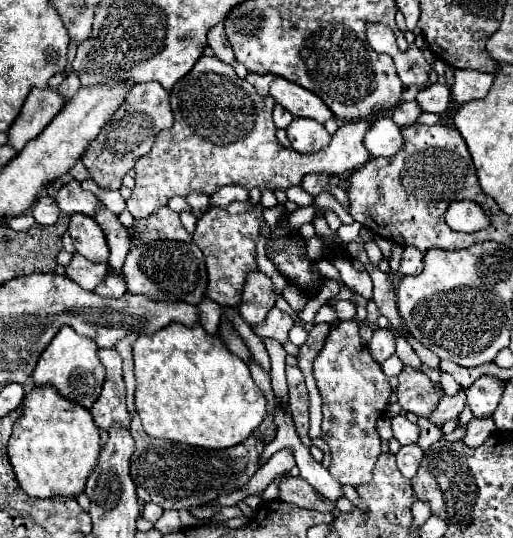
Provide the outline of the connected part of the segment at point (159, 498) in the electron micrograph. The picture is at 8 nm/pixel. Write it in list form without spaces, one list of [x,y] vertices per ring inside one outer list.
[[[139,417],[131,419],[129,431],[135,439],[135,453],[131,457],[131,477],[137,487],[137,497],[143,503],[157,503],[163,509],[189,509],[217,501],[221,495],[241,491],[261,467],[261,453],[265,443],[249,437],[229,449],[199,449],[167,439],[147,437]]]

